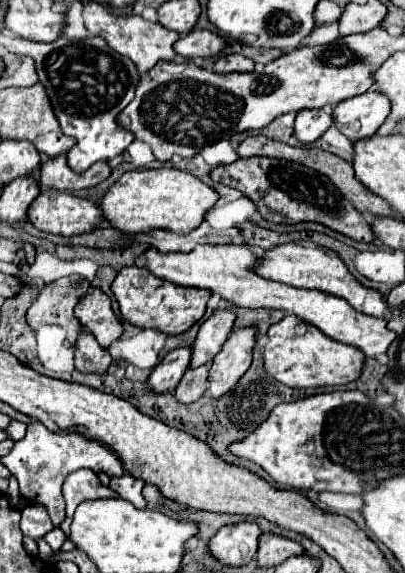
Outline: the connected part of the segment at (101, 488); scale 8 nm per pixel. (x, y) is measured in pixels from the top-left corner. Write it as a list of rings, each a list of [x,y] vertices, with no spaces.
[[[77,470],[71,476],[67,476],[67,480],[63,484],[63,496],[67,502],[67,516],[73,516],[77,504],[83,500],[115,498],[117,494],[111,488],[107,488],[109,483],[110,478],[103,472],[102,482],[99,482],[97,474],[91,470]]]

